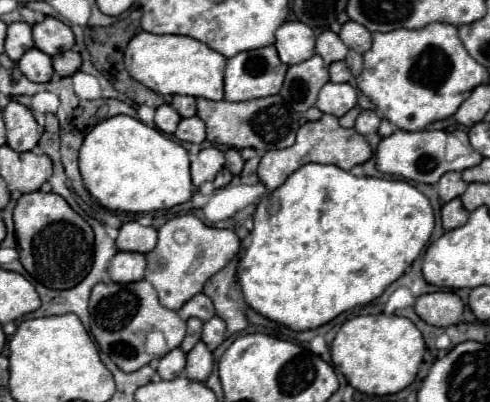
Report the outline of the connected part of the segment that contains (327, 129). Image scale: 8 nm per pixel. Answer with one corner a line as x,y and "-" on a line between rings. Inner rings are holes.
323,115
321,119
317,121
309,121
305,125
299,127
297,131
297,141
293,147
287,147
287,149
271,149
263,155
261,163
259,163
259,169
257,169
257,175
261,179
261,183
273,191
277,187
281,187
285,183
285,179
297,171
301,165
305,163
323,163
323,165
337,165
341,167
343,171
349,171
351,167
355,165
361,165
365,161
369,161
373,155
367,139
363,135
359,135
355,129
345,129
339,125
337,117
333,115

